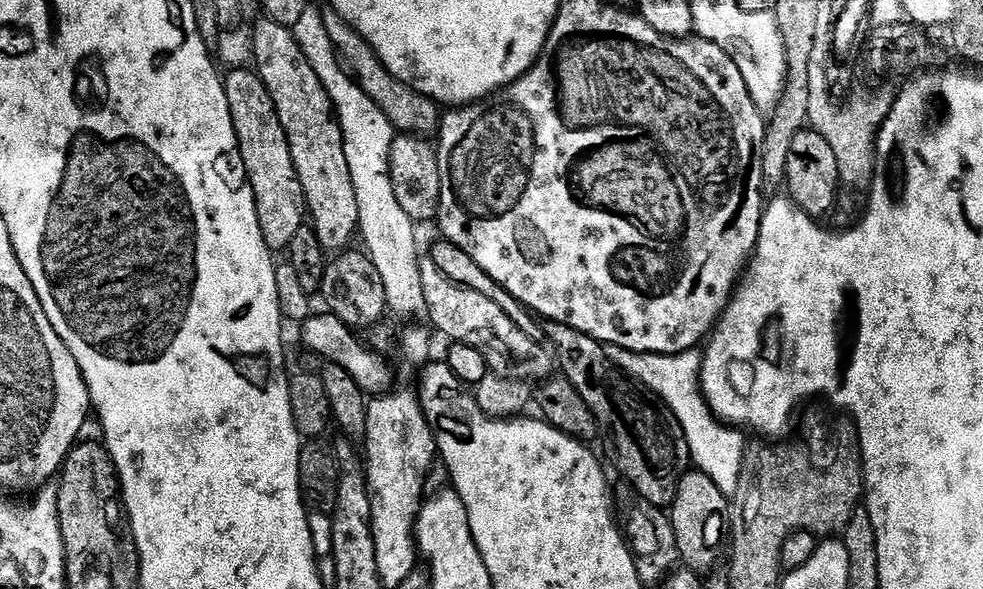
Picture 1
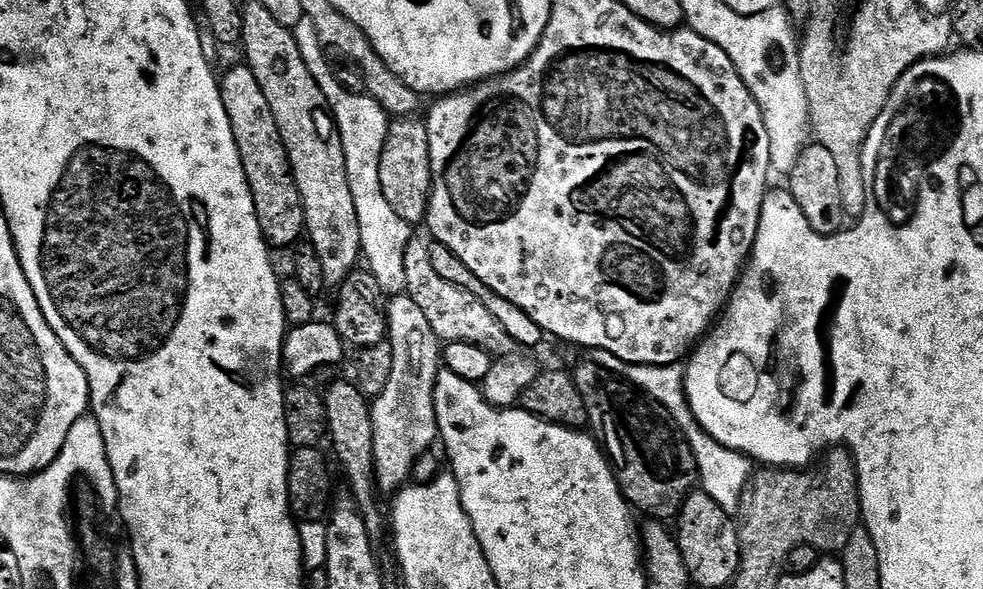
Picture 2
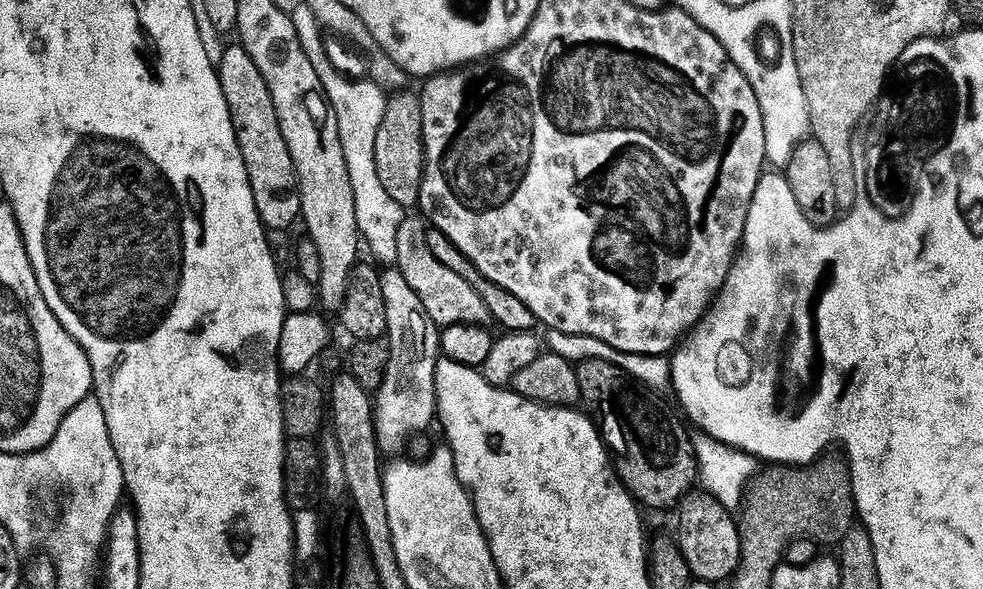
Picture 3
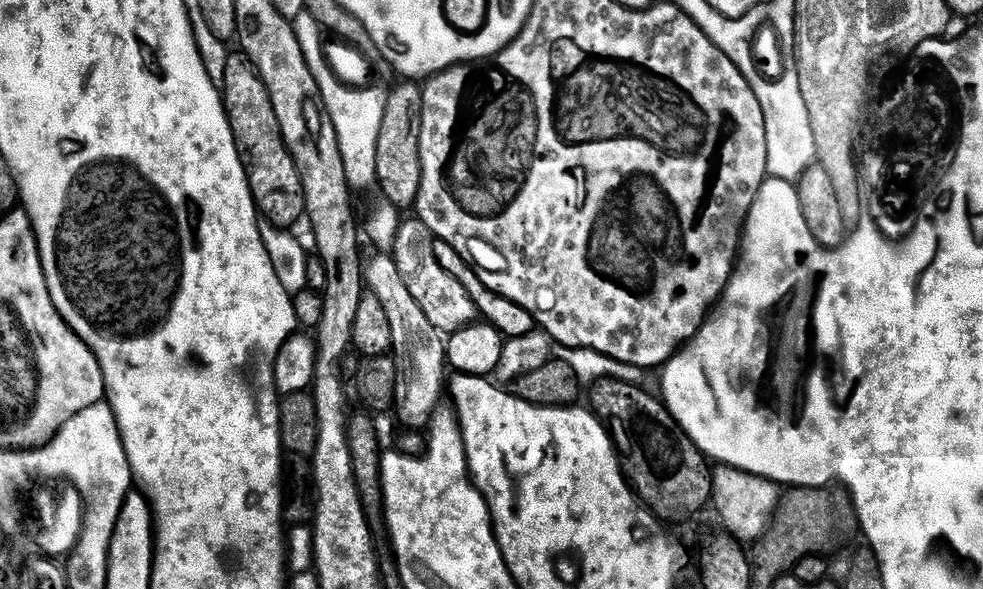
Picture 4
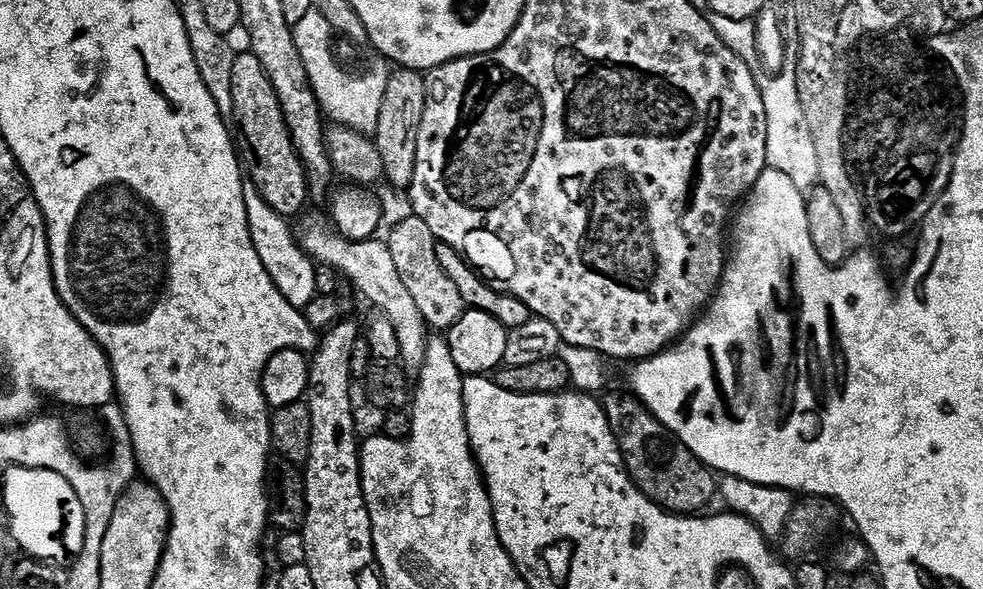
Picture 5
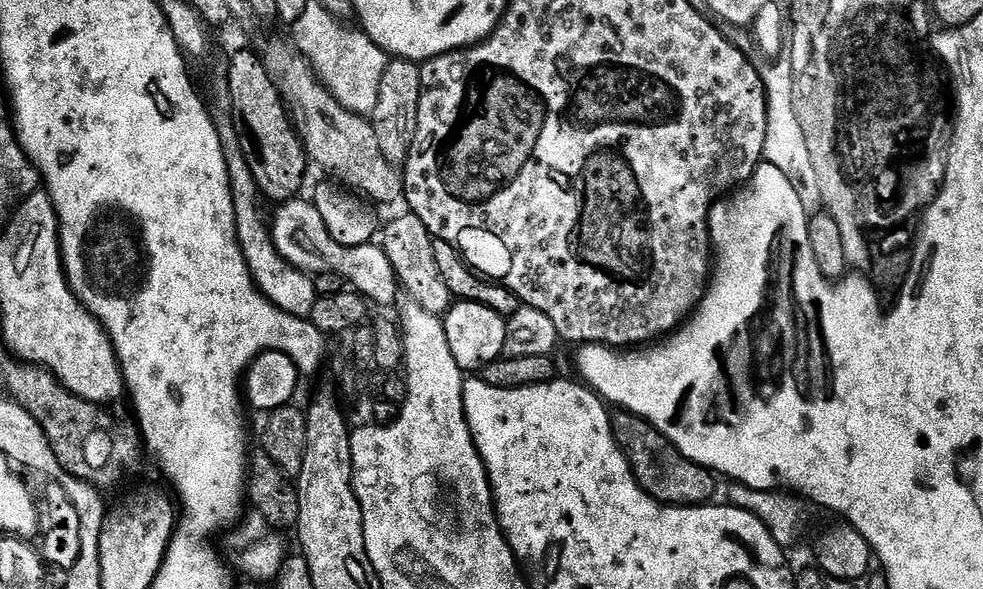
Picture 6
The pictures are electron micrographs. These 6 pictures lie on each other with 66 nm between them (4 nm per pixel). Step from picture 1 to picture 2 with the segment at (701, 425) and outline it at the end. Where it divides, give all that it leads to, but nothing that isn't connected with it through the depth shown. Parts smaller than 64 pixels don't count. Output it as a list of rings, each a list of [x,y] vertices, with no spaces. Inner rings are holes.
[[[626,364],[623,365],[622,372],[641,390],[649,392],[658,402],[662,402],[666,410],[670,410],[674,422],[678,422],[682,434],[690,442],[690,450],[696,459],[699,487],[706,494],[710,494],[710,498],[714,498],[714,502],[718,502],[722,510],[726,510],[729,514],[736,514],[744,489],[747,488],[754,472],[753,461],[743,452],[719,444],[704,432],[688,405],[688,396],[684,392],[683,371],[676,364]]]

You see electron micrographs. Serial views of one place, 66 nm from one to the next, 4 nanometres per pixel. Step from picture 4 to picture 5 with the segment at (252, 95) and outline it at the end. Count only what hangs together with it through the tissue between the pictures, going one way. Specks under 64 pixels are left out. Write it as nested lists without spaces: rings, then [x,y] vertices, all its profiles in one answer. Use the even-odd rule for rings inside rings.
[[[251,50],[241,51],[234,58],[230,89],[233,90],[230,131],[247,179],[256,187],[258,194],[270,202],[270,210],[285,218],[299,217],[310,201],[308,173],[304,171],[304,164],[296,153],[278,94],[266,70],[262,70],[262,62],[258,62]]]

